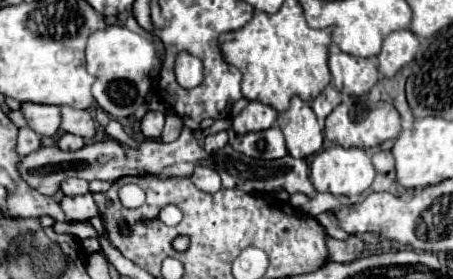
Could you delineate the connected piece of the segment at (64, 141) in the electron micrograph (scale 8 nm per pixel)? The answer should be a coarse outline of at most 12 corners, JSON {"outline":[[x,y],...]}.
{"outline":[[60,134],[58,148],[78,150],[84,140],[74,134]]}

